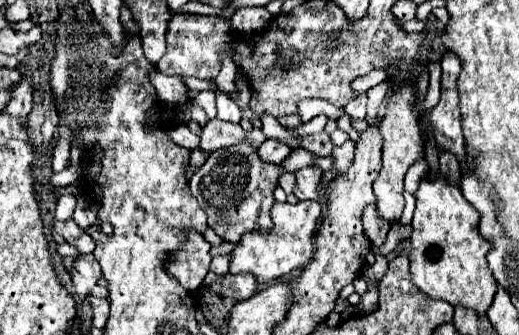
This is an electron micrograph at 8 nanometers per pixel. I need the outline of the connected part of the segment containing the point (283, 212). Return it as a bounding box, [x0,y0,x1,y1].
[230,200,320,284]

